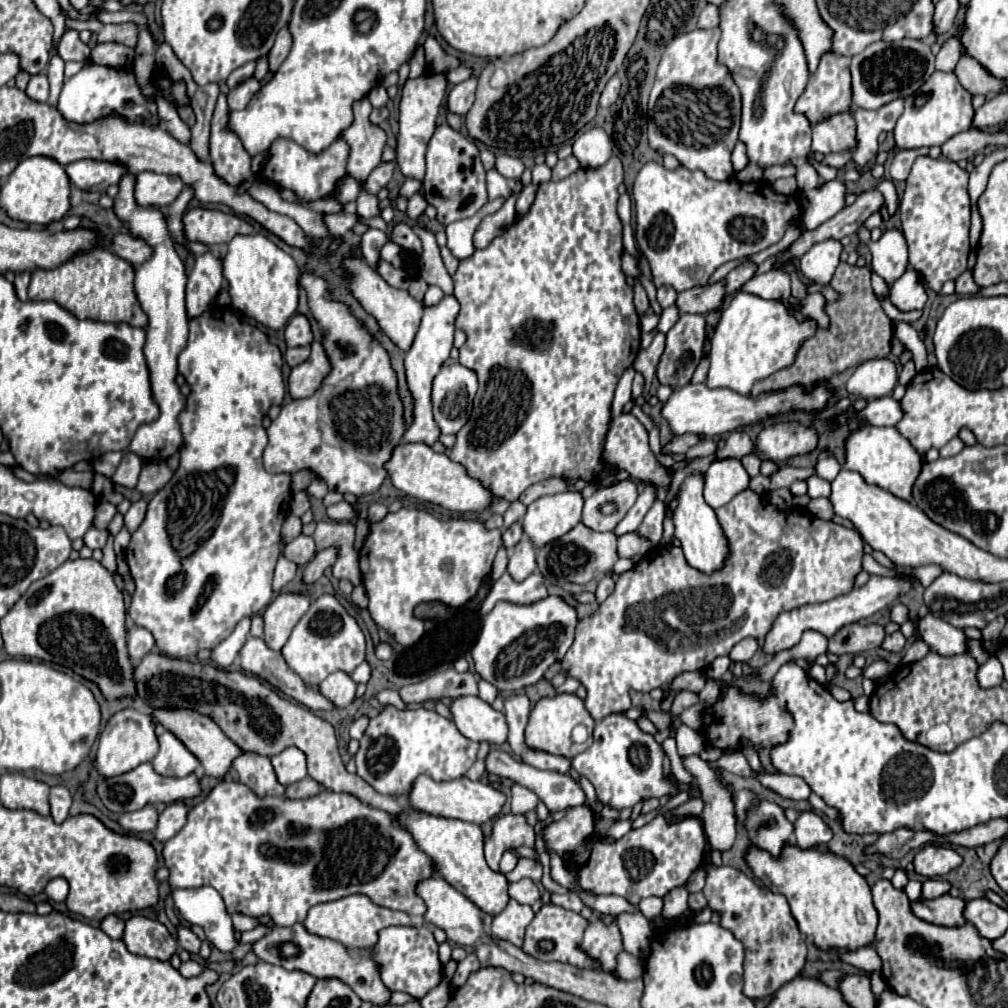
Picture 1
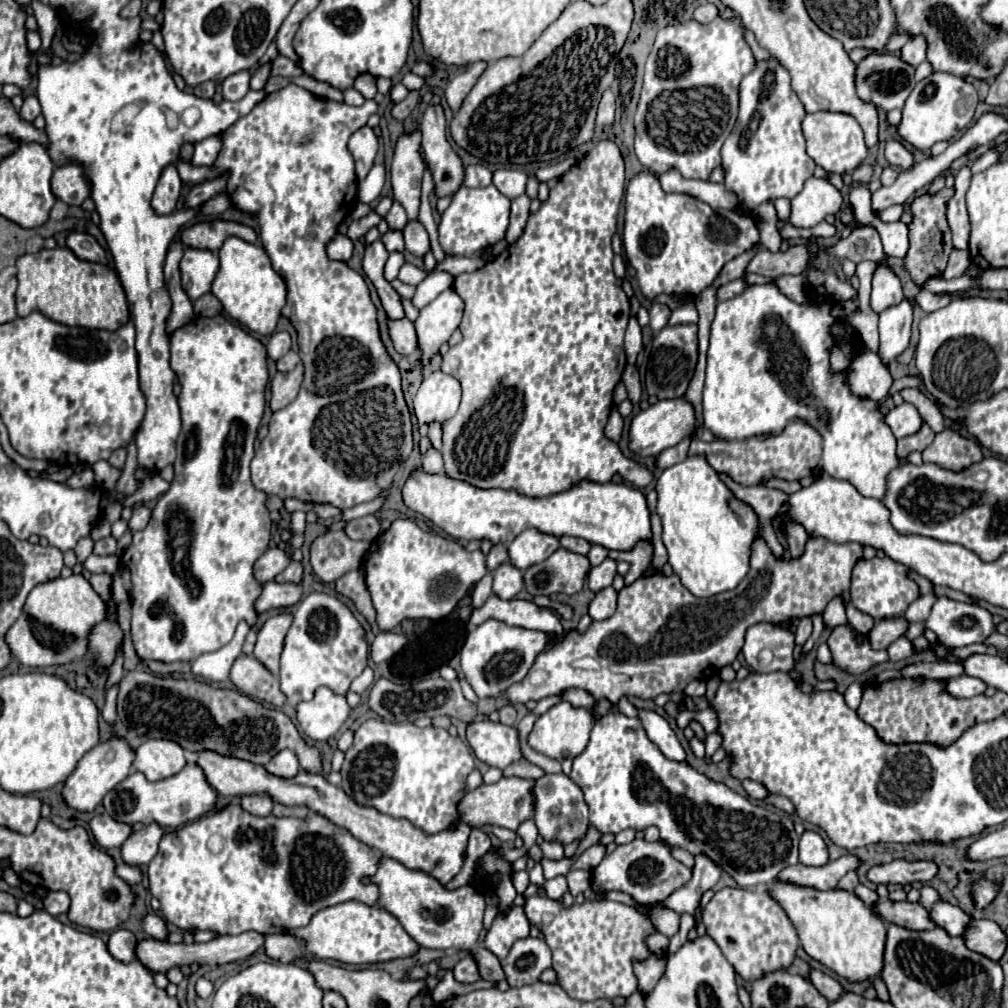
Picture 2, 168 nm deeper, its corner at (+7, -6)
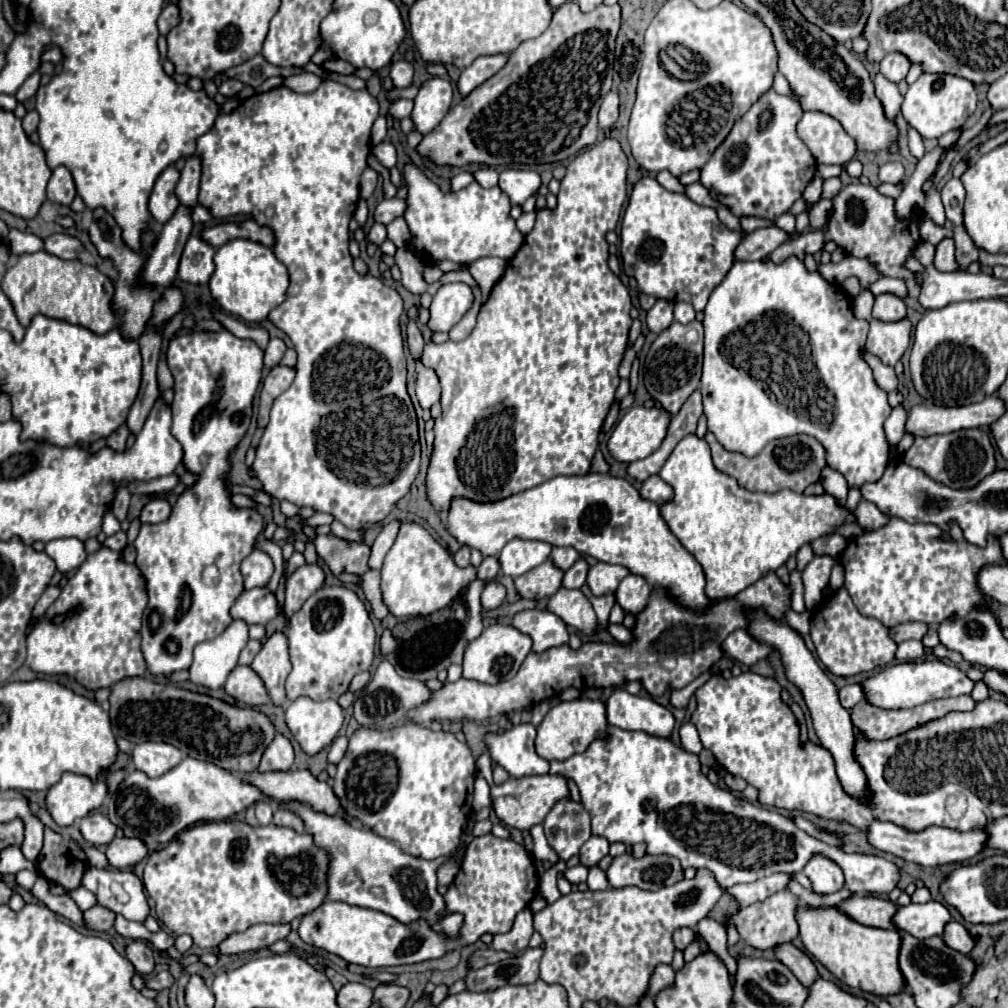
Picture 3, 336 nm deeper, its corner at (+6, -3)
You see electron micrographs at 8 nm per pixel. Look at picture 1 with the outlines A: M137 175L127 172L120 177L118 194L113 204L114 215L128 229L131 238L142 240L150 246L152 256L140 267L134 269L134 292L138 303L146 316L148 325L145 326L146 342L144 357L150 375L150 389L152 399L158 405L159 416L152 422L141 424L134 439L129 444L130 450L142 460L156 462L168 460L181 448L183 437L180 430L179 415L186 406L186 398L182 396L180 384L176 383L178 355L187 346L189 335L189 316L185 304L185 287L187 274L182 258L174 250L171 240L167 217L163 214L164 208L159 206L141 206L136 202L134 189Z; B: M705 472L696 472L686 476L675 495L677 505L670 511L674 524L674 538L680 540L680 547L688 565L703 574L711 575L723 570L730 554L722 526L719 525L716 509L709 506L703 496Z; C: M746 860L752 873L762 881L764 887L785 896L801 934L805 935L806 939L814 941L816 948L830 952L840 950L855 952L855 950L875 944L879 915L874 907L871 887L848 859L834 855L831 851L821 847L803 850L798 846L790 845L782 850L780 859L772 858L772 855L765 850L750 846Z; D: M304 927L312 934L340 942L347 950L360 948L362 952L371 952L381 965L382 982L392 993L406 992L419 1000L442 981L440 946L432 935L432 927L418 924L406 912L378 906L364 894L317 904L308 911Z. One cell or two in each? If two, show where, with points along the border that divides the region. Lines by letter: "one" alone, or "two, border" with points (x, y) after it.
A: one
B: one
C: one
D: two, border (418, 925), (386, 926), (378, 934), (378, 939), (370, 951)

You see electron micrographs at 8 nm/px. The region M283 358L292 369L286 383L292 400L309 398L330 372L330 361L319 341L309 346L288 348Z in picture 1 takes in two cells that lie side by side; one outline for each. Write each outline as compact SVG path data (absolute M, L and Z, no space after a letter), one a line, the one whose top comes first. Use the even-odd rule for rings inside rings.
M321 342L311 343L311 353L308 359L298 366L291 367L286 387L292 400L309 398L330 372L330 361L325 354Z
M311 345L288 348L288 350L284 352L283 358L289 367L295 367L305 362L310 356L310 353Z

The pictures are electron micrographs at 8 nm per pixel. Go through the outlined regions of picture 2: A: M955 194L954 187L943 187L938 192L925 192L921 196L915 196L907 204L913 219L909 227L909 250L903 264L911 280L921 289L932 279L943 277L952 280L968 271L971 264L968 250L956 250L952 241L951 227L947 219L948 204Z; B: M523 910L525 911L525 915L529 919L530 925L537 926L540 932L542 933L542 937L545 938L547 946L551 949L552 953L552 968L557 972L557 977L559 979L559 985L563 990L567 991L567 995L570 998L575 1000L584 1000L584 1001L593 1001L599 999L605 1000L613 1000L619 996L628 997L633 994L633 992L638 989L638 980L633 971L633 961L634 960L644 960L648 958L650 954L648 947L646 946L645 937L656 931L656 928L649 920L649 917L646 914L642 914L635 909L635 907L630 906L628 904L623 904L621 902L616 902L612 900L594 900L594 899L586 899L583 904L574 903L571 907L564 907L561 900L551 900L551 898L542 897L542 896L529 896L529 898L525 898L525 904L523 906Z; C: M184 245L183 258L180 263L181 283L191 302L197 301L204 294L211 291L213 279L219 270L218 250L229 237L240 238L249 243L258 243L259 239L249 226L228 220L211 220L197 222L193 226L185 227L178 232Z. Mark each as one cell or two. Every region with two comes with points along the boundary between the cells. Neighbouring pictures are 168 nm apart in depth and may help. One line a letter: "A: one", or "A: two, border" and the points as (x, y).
A: two, border (955, 248), (949, 255), (942, 276)
B: one
C: two, border (184, 247), (209, 249), (216, 254)

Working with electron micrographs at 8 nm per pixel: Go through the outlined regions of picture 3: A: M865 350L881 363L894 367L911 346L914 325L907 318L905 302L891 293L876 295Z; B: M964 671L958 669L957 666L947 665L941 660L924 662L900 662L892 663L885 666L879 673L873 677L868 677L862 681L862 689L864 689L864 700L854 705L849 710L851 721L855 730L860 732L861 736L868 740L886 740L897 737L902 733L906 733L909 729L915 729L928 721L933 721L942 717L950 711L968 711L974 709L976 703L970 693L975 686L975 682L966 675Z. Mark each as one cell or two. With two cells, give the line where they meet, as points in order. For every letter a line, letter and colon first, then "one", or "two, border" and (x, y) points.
A: two, border (906, 318), (904, 317), (892, 322), (873, 320)
B: two, border (969, 694), (936, 698), (915, 706), (895, 709), (879, 708), (864, 700)

